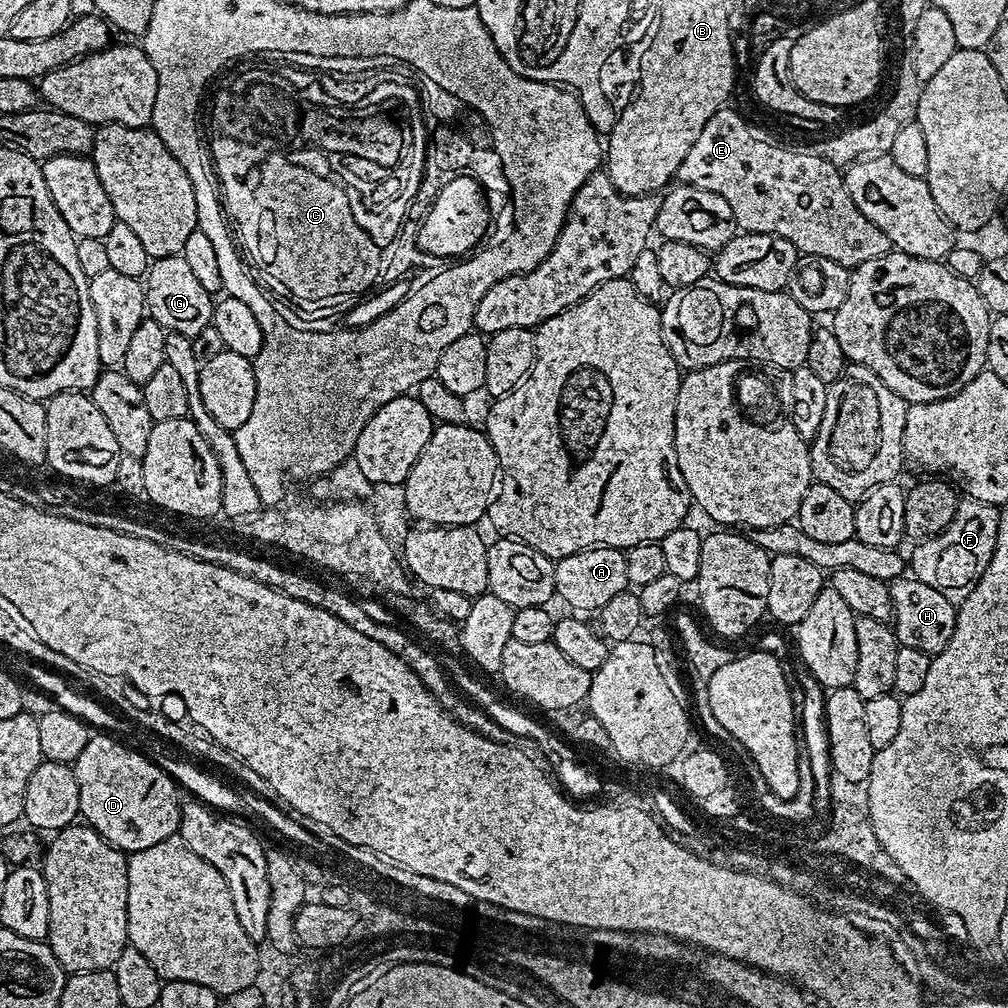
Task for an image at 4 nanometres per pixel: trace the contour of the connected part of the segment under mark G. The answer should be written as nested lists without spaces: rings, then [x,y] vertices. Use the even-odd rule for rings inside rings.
[[[182,254],[151,261],[146,273],[146,312],[164,327],[165,333],[197,336],[204,327],[211,325],[213,307],[213,293],[202,290],[202,285],[198,278],[194,278],[194,273]]]

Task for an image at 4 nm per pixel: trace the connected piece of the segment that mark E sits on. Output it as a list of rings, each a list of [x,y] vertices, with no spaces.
[[[725,106],[710,118],[710,122],[706,122],[706,126],[702,130],[702,134],[698,134],[698,138],[694,142],[694,146],[690,146],[690,154],[686,154],[686,158],[682,158],[682,166],[678,166],[675,179],[680,184],[689,184],[698,190],[710,190],[710,194],[718,194],[722,198],[726,198],[726,202],[730,202],[730,210],[734,210],[734,218],[736,219],[737,229],[744,232],[761,232],[762,234],[774,234],[786,238],[790,242],[794,242],[796,251],[805,257],[811,258],[821,256],[822,258],[830,258],[830,262],[838,262],[843,268],[849,270],[858,267],[862,262],[870,262],[870,258],[878,258],[882,254],[886,254],[890,250],[889,240],[878,226],[874,226],[874,222],[870,222],[870,218],[866,218],[866,214],[862,214],[862,210],[858,210],[858,206],[854,206],[854,198],[850,198],[848,187],[844,185],[844,177],[841,169],[837,165],[831,164],[825,156],[812,152],[799,152],[796,148],[783,148],[780,144],[775,144],[772,140],[763,140],[738,113],[732,109],[732,106]]]

